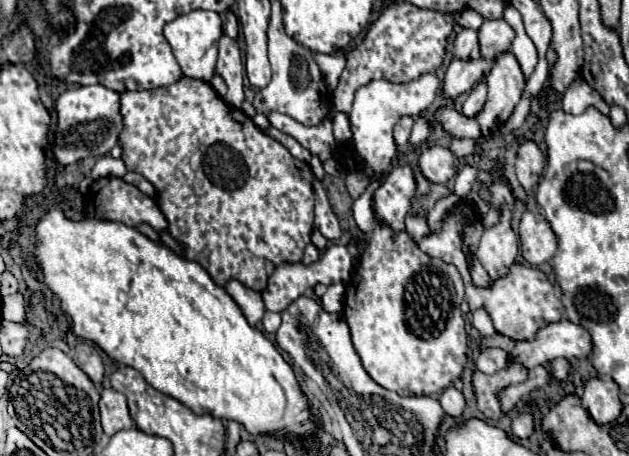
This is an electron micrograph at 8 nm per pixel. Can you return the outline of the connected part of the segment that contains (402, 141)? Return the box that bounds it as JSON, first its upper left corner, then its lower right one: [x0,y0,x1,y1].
[393,117,413,147]

